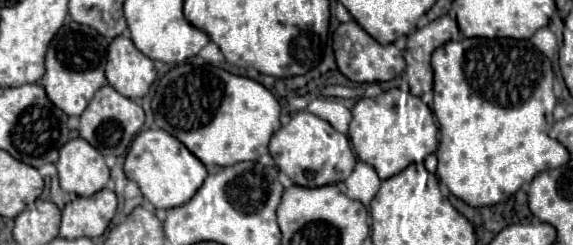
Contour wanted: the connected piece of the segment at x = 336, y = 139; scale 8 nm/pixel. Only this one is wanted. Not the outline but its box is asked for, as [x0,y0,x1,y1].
[268,111,356,187]

